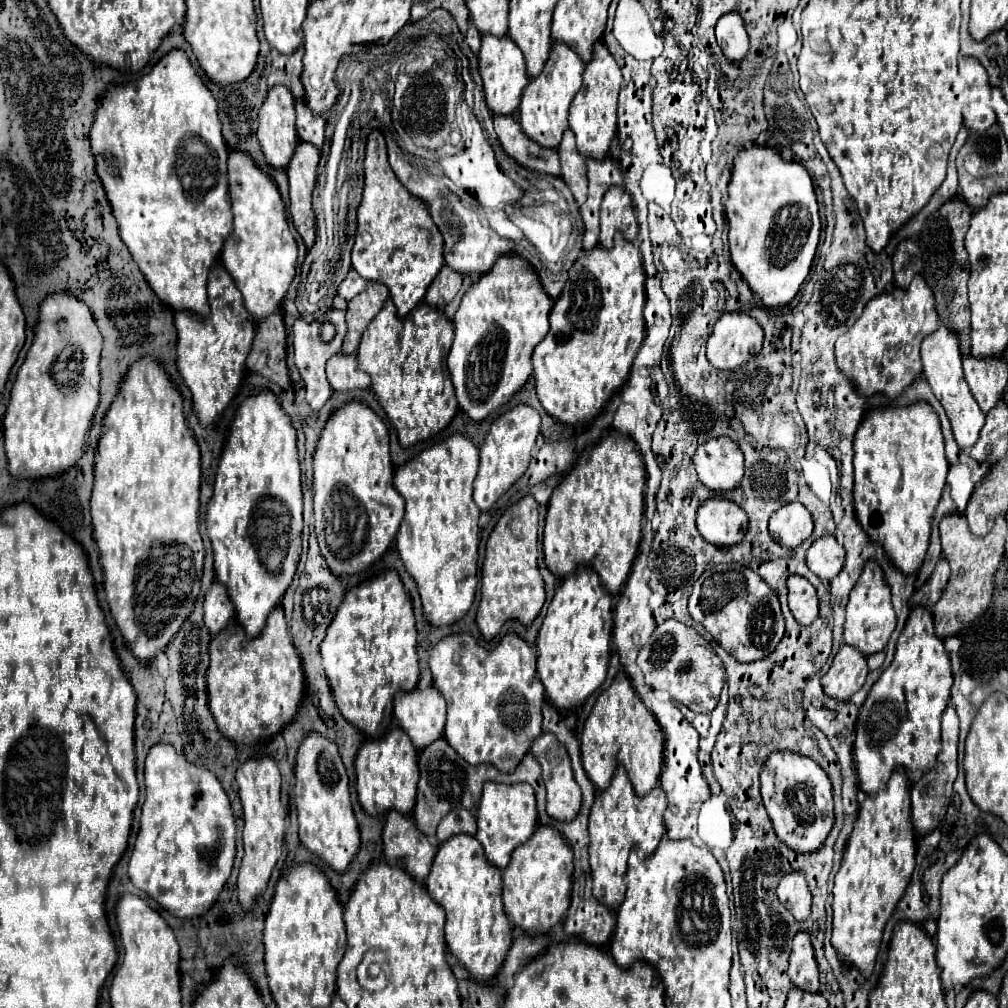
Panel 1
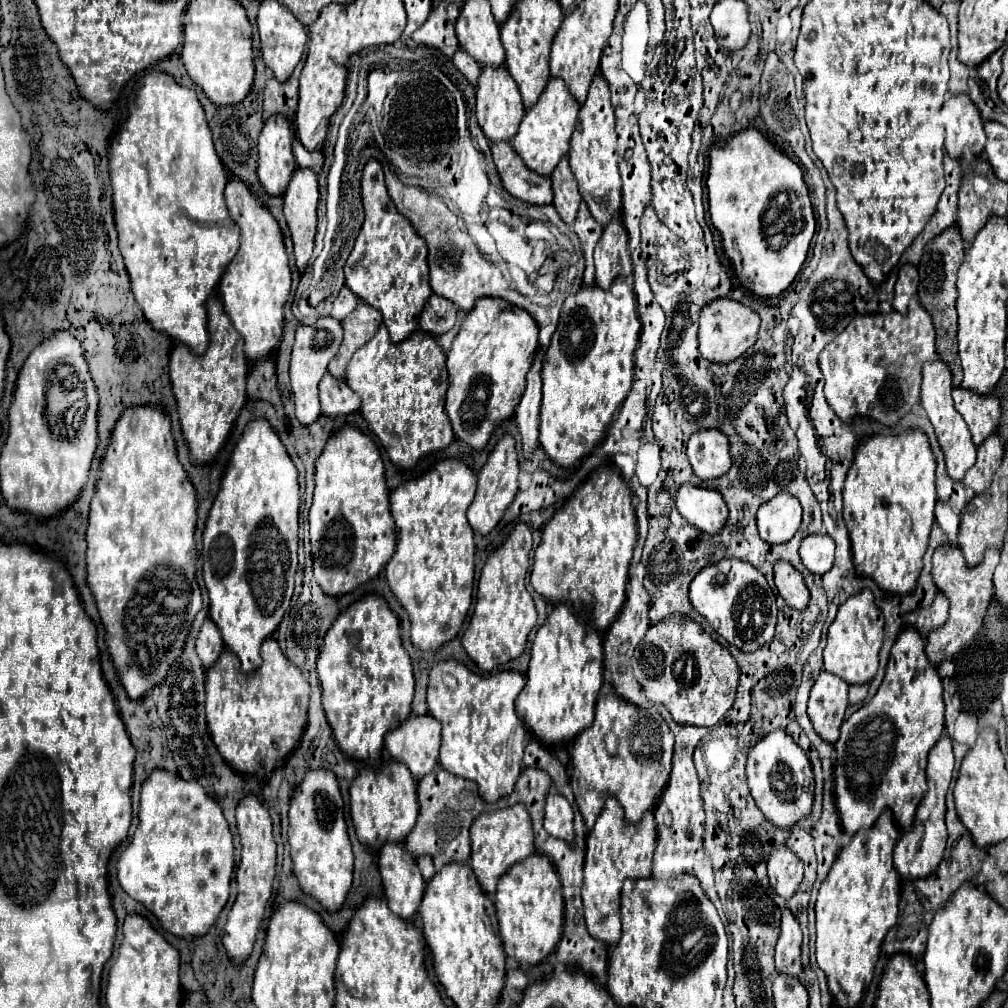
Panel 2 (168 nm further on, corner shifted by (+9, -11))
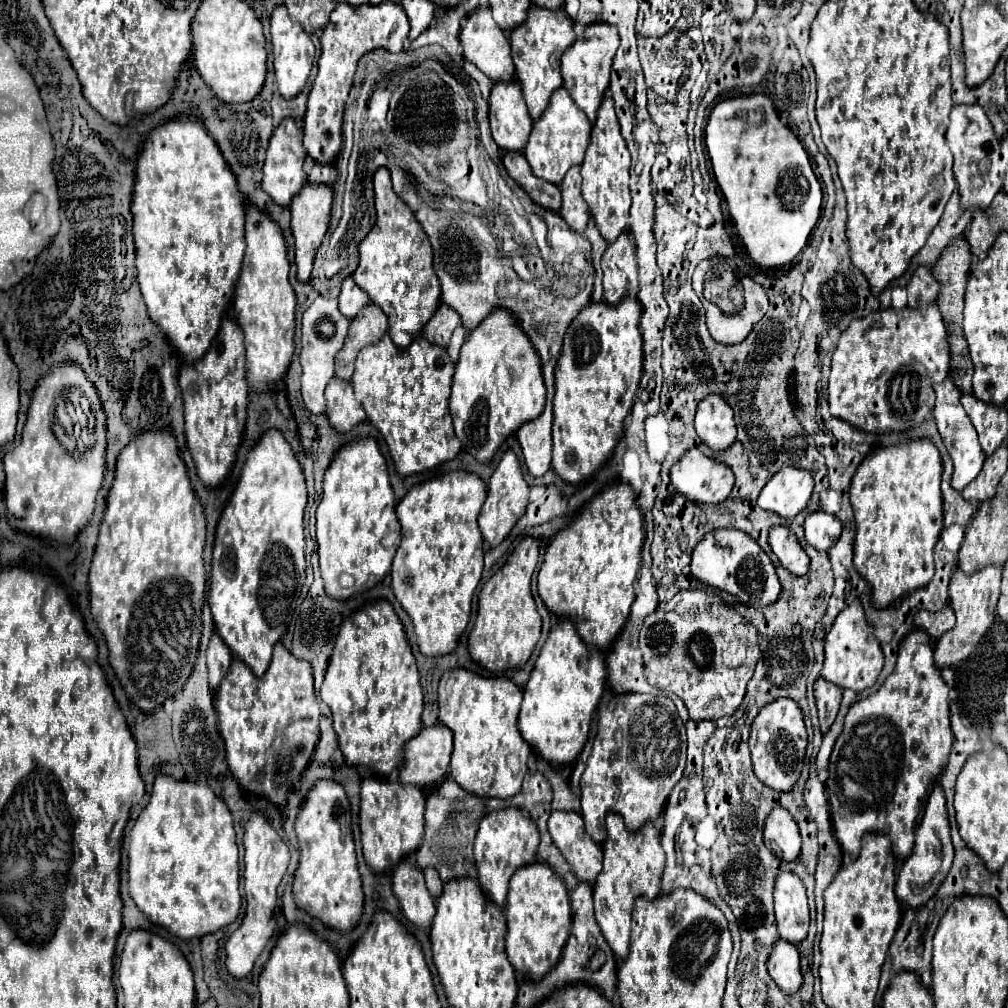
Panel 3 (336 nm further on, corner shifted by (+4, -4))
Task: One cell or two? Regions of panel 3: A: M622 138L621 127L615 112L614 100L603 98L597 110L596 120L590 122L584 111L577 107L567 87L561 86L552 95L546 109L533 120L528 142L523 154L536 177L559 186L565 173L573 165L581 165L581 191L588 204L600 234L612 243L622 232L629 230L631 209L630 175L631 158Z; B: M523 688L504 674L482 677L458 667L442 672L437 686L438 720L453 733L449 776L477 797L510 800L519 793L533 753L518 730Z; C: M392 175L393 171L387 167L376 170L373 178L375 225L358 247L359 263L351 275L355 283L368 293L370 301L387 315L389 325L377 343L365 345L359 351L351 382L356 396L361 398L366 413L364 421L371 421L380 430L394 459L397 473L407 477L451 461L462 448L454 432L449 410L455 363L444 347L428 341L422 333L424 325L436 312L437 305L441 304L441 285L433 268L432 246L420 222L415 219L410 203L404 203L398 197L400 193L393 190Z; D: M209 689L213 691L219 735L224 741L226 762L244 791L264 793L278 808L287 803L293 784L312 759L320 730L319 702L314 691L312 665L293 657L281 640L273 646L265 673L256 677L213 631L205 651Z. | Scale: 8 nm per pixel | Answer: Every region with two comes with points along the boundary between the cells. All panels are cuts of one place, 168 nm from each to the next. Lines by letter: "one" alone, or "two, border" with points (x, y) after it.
A: two, border (591, 122), (588, 142), (584, 149), (581, 164)
B: one
C: two, border (387, 332), (391, 341), (400, 348), (408, 346), (412, 338), (421, 333)
D: two, border (234, 657), (231, 660), (229, 669), (219, 681), (214, 692)

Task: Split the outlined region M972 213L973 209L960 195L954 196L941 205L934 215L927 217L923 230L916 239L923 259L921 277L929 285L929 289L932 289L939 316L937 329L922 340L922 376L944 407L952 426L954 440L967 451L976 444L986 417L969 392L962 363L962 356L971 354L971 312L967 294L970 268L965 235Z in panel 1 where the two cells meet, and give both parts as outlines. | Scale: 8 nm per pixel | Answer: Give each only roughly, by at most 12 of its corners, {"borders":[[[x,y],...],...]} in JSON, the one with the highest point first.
{"borders":[[[960,195],[924,222],[921,277],[939,320],[971,354],[965,248],[973,209]],[[942,320],[922,340],[922,376],[957,445],[976,444],[986,414],[963,373],[957,333]]]}

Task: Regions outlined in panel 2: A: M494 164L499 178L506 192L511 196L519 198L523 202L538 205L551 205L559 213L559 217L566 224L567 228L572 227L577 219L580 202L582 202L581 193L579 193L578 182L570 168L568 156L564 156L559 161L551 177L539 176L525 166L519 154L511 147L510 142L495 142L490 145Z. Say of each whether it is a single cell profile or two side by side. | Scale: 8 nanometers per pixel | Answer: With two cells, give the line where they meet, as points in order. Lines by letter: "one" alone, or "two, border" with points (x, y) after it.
A: two, border (550, 177), (553, 192), (551, 205)

